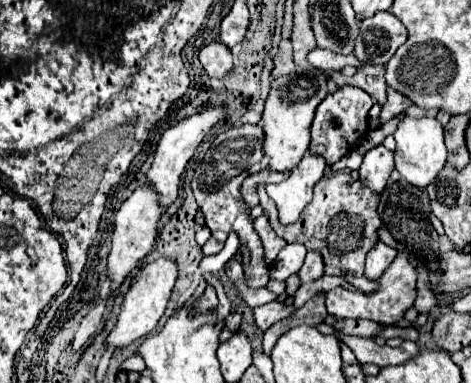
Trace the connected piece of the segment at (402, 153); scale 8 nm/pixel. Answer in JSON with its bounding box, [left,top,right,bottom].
[396,117,446,189]

